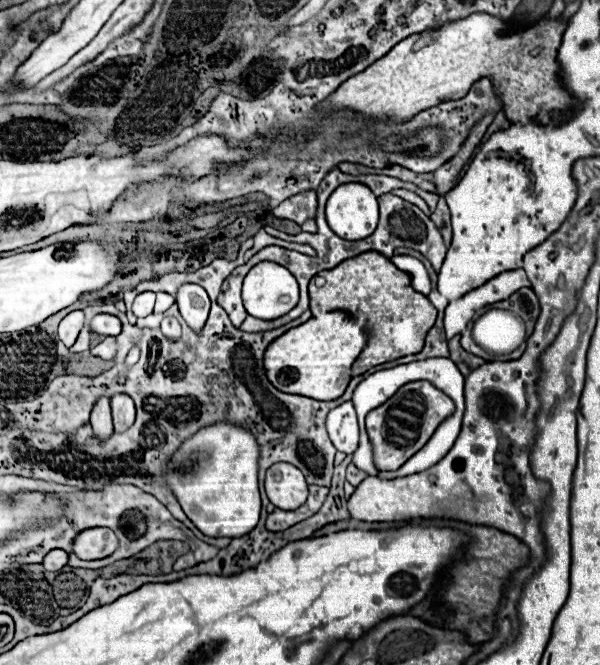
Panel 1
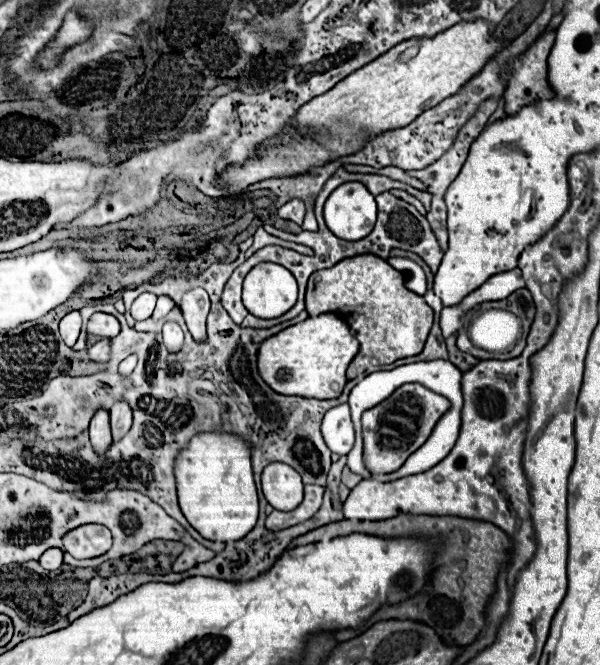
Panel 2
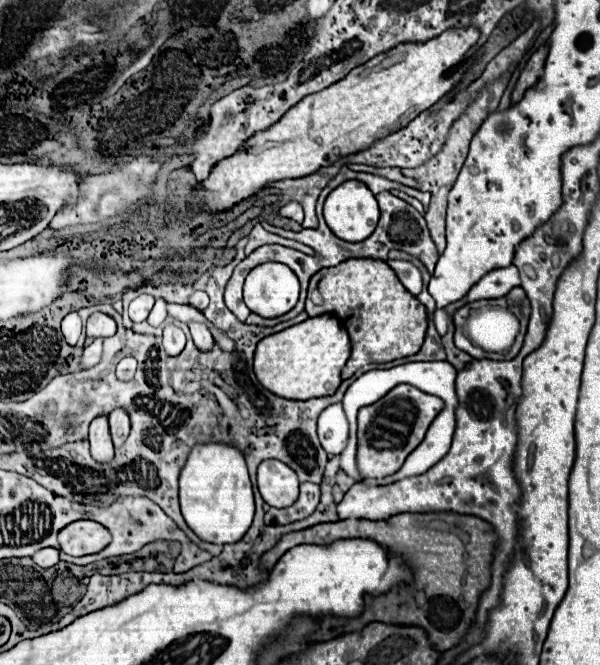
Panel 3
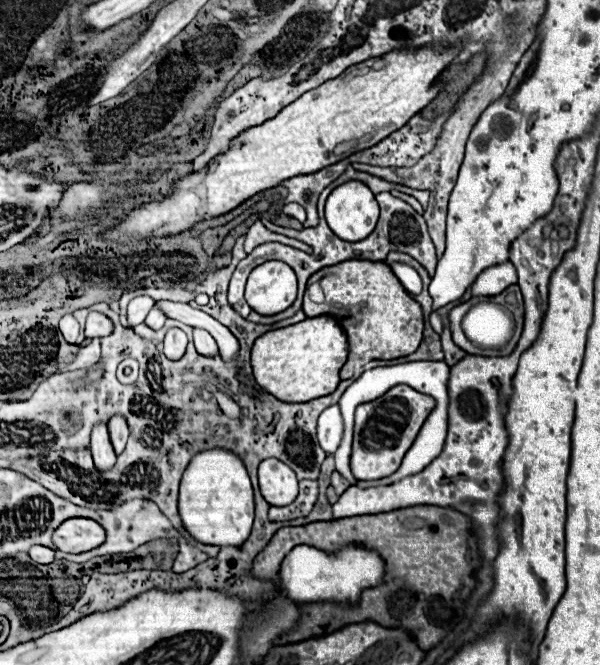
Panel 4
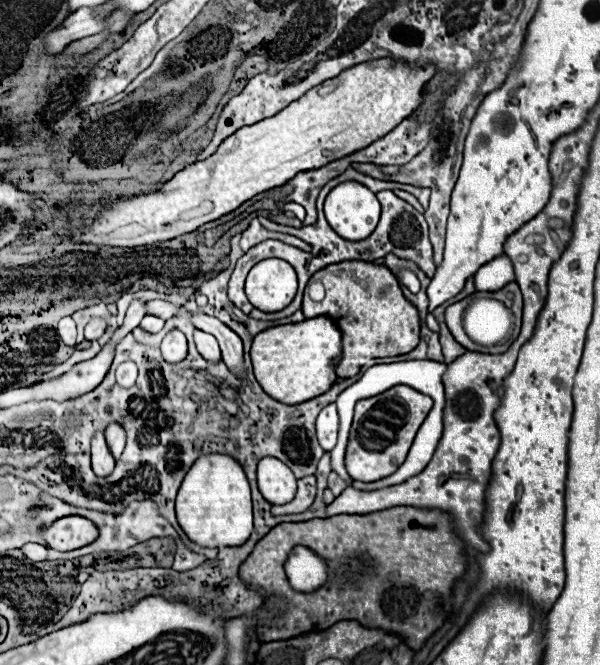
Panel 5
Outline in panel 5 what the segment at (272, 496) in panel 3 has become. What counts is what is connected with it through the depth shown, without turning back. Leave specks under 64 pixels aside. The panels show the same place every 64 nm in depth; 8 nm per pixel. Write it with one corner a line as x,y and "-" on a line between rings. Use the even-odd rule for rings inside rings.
262,458
258,462
258,488
270,504
292,502
296,496
296,476
278,458

